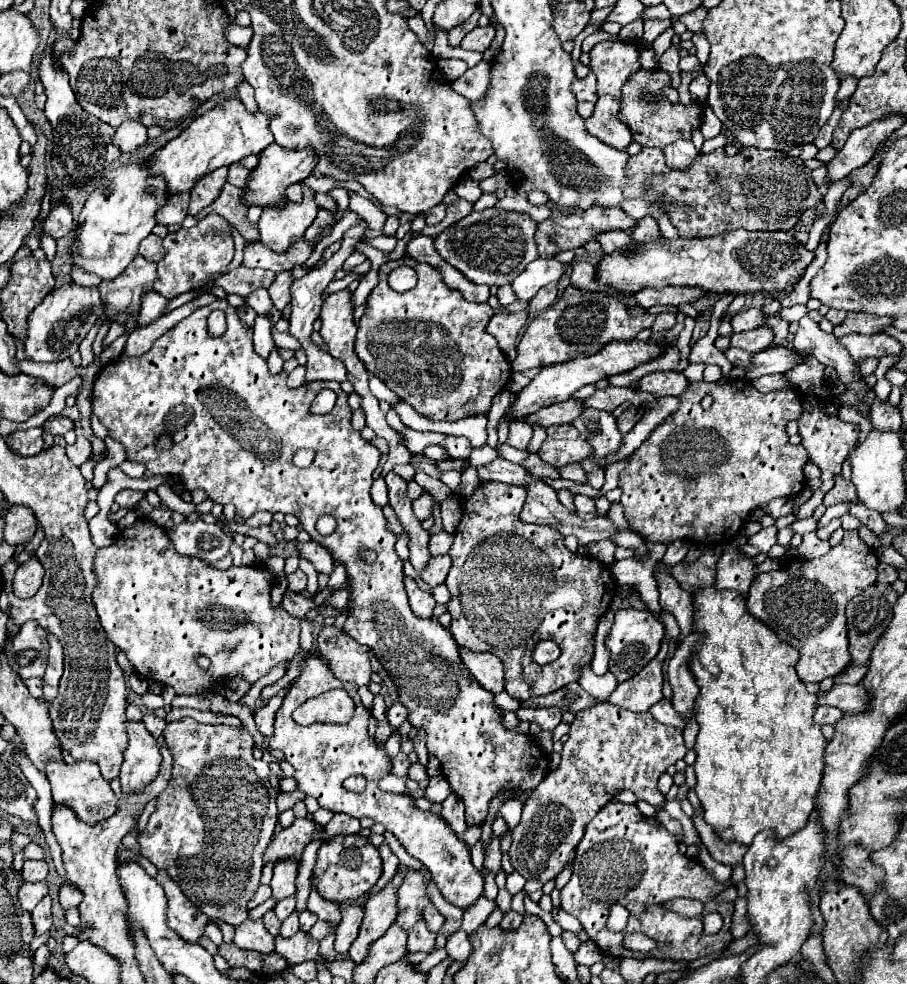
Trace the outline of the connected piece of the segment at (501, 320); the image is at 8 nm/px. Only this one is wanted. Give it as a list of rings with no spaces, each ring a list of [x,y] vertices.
[[[519,311],[519,313],[497,313],[493,315],[493,319],[487,325],[487,331],[497,339],[499,347],[503,349],[505,357],[511,361],[517,353],[515,349],[515,339],[519,329],[525,325],[527,321],[527,313]]]

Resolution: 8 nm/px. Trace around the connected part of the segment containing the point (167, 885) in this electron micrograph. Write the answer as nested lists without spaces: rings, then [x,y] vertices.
[[[159,871],[157,881],[159,885],[163,885],[165,897],[169,901],[167,925],[185,941],[197,943],[199,937],[203,937],[209,919],[203,913],[197,913],[195,905],[185,897],[185,893],[179,889],[177,883],[173,883],[173,879],[167,873]]]

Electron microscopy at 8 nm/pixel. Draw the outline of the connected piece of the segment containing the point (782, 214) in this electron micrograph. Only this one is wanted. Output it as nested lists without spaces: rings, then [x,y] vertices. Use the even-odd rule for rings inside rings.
[[[645,147],[639,155],[629,159],[627,175],[633,179],[623,191],[625,197],[657,199],[663,195],[667,203],[677,207],[671,223],[683,237],[713,237],[733,229],[789,231],[807,209],[823,201],[805,161],[771,149],[741,147],[733,157],[727,155],[725,149],[717,149],[715,153],[699,155],[689,169],[673,171],[665,167],[663,151]],[[651,173],[655,173],[655,179],[645,193],[643,183]],[[687,207],[691,207],[691,215],[685,215]]]

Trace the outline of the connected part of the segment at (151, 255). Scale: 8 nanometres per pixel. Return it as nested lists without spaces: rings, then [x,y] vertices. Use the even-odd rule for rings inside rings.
[[[151,233],[151,235],[141,243],[139,253],[141,253],[145,259],[159,261],[159,257],[165,255],[165,249],[163,249],[163,245],[161,245],[161,239],[159,239],[155,233]]]

